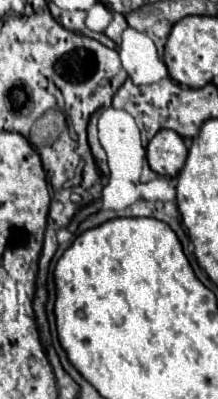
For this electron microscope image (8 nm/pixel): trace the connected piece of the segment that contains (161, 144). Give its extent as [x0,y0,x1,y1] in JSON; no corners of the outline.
[147,129,187,177]

